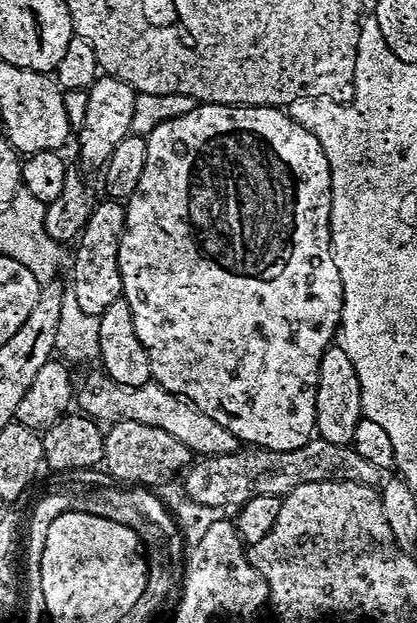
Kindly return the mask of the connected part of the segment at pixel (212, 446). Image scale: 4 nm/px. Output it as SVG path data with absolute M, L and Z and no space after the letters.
M95 370L86 380L86 385L79 387L76 392L76 404L83 413L95 422L103 422L107 425L115 424L121 420L131 420L132 422L144 422L144 426L156 426L164 430L167 434L172 434L172 438L177 438L179 442L184 442L188 446L191 454L203 456L219 456L229 452L237 452L240 442L232 430L224 430L216 418L208 418L204 410L200 410L189 400L182 396L172 394L168 389L161 388L159 384L148 383L139 388L132 386L120 386L111 376Z

